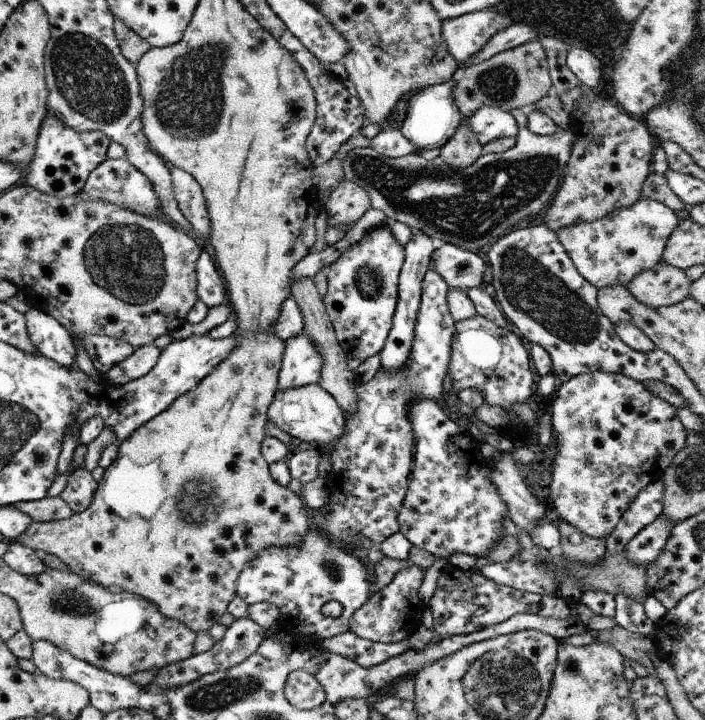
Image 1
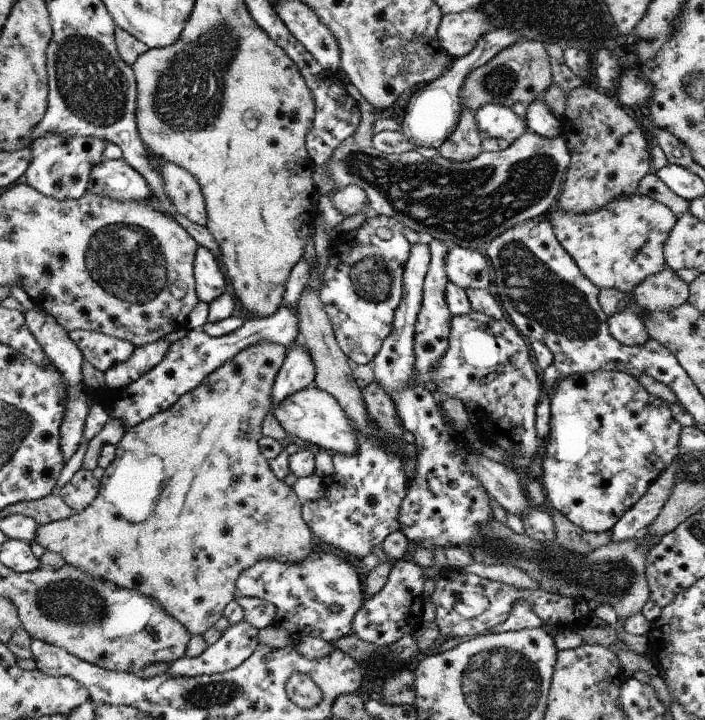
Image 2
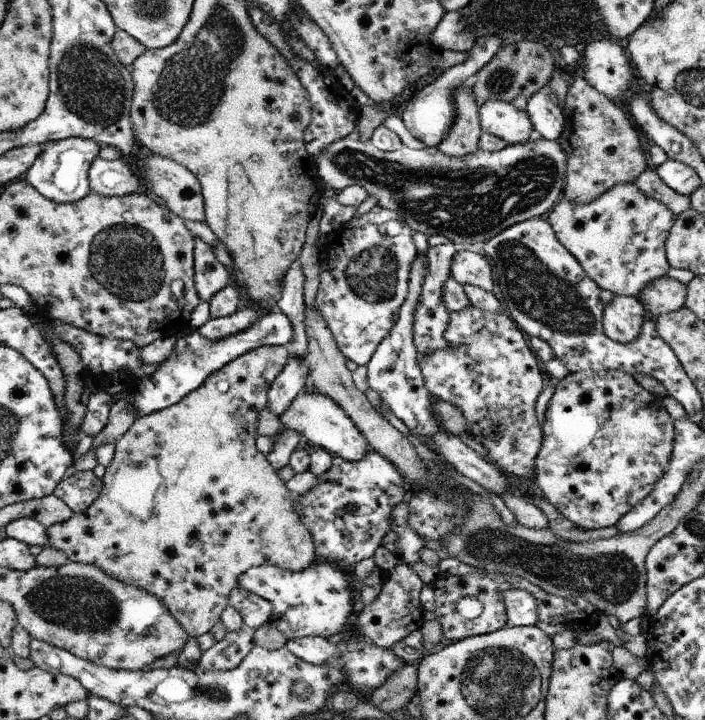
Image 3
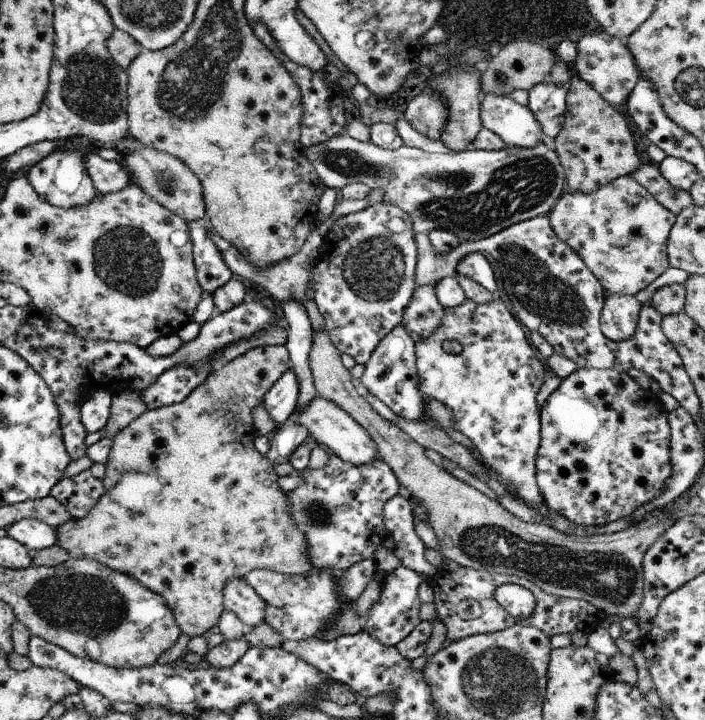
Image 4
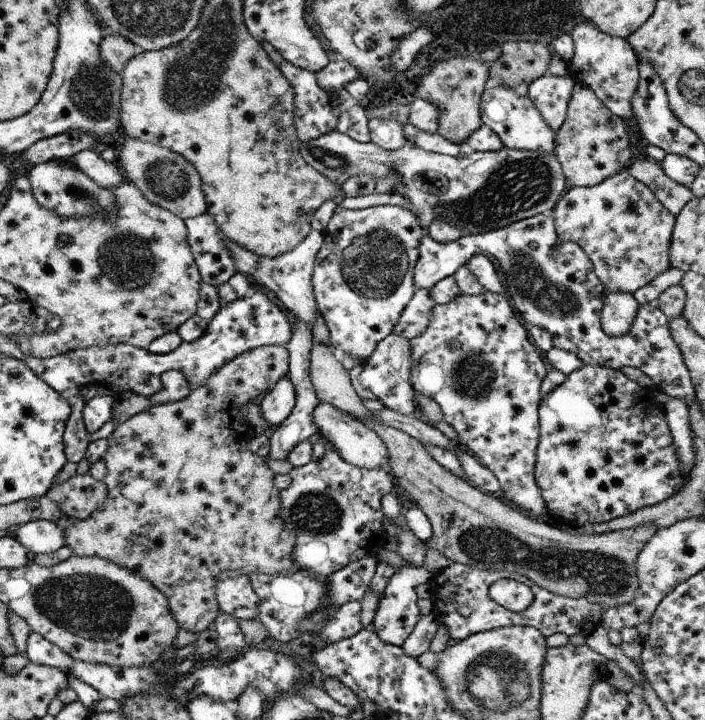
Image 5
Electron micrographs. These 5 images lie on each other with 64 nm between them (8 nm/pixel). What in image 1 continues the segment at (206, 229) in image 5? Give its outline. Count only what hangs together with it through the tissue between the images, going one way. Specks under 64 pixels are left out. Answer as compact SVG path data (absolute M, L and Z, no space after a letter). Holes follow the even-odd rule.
M204 247L196 261L196 280L198 282L196 287L198 298L209 309L228 302L225 280L211 251L206 247Z

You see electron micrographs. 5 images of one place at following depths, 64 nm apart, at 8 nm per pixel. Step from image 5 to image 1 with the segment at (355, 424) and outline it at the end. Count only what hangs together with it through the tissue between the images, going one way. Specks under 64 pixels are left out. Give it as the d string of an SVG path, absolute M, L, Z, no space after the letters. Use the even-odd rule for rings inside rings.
M318 383L290 390L278 389L269 407L267 420L295 439L305 440L318 447L332 449L344 434L344 411L334 397Z

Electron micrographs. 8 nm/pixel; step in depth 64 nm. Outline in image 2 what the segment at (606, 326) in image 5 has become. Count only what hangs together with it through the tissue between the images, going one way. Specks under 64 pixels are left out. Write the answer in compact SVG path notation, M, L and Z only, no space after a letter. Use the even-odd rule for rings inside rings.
M633 299L626 306L626 310L616 312L616 314L612 314L610 318L607 318L610 334L618 342L626 346L642 346L642 344L646 344L650 337L646 332L646 328L644 328L642 318L640 318L643 311L643 308L640 308Z

